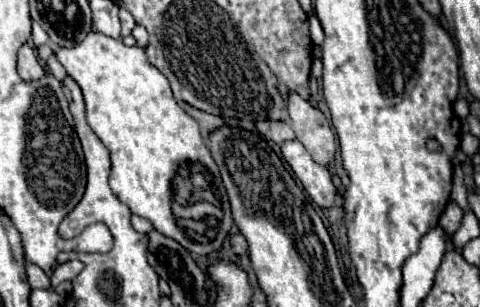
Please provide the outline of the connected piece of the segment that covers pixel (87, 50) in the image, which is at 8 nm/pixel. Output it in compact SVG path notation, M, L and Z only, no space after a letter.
M92 33L72 49L56 49L56 55L66 73L84 93L88 125L110 149L110 187L114 195L128 205L134 215L148 219L156 231L178 241L190 253L204 257L218 253L230 235L230 227L222 227L214 241L198 243L178 227L172 213L172 181L180 167L200 163L216 177L216 181L220 173L200 135L198 123L180 109L168 79L150 65L144 49L126 47L120 39Z

